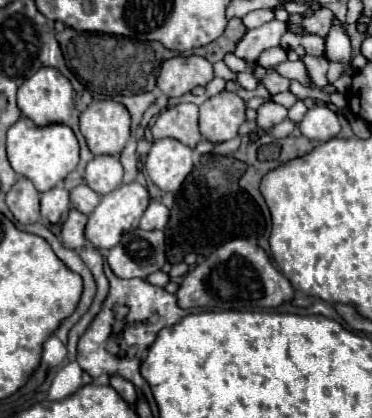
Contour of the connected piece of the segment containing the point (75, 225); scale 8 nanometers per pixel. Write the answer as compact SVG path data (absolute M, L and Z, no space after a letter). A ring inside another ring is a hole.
M70 210L68 220L62 226L62 242L66 248L82 248L86 244L86 236L84 236L84 228L86 228L88 216L78 212L78 210Z

